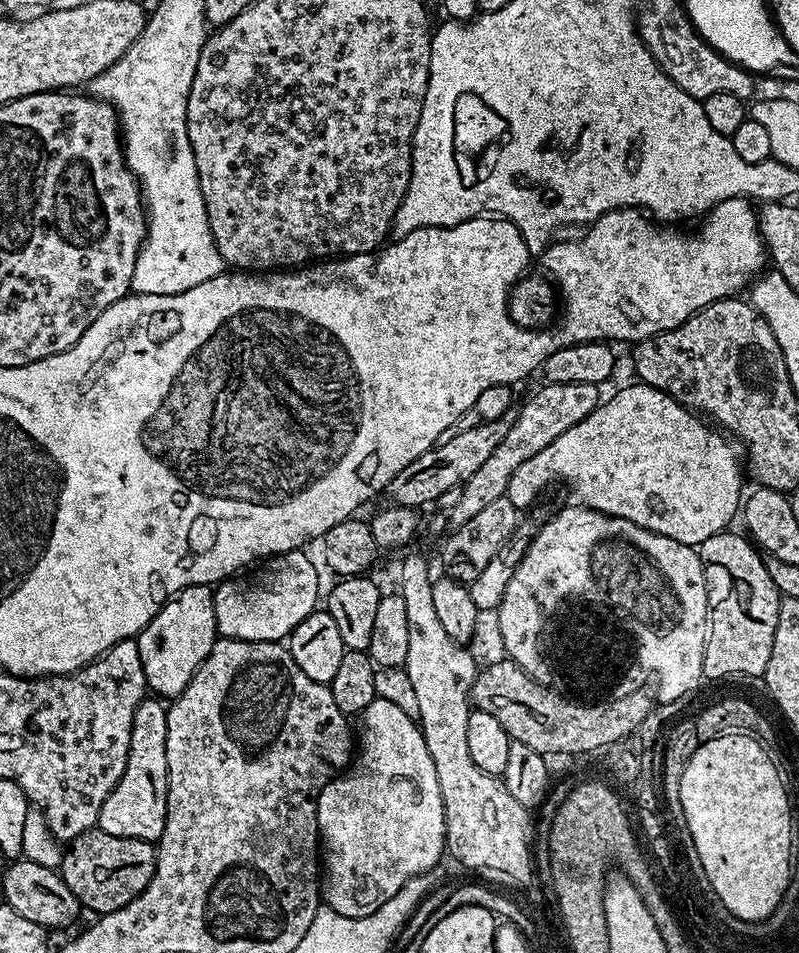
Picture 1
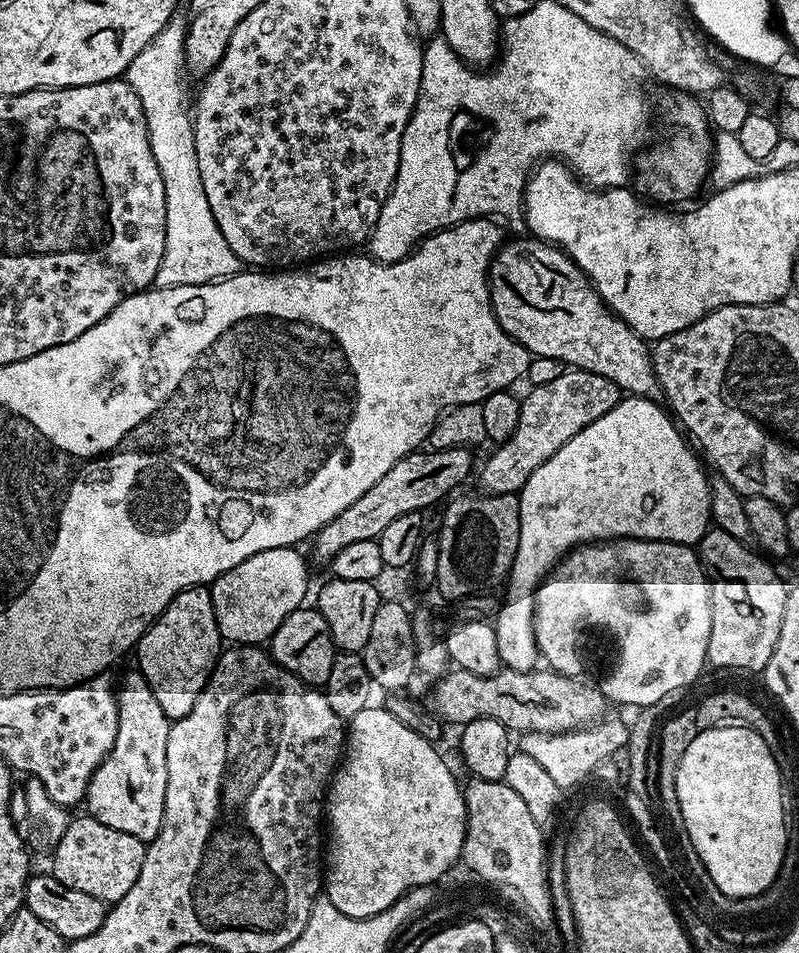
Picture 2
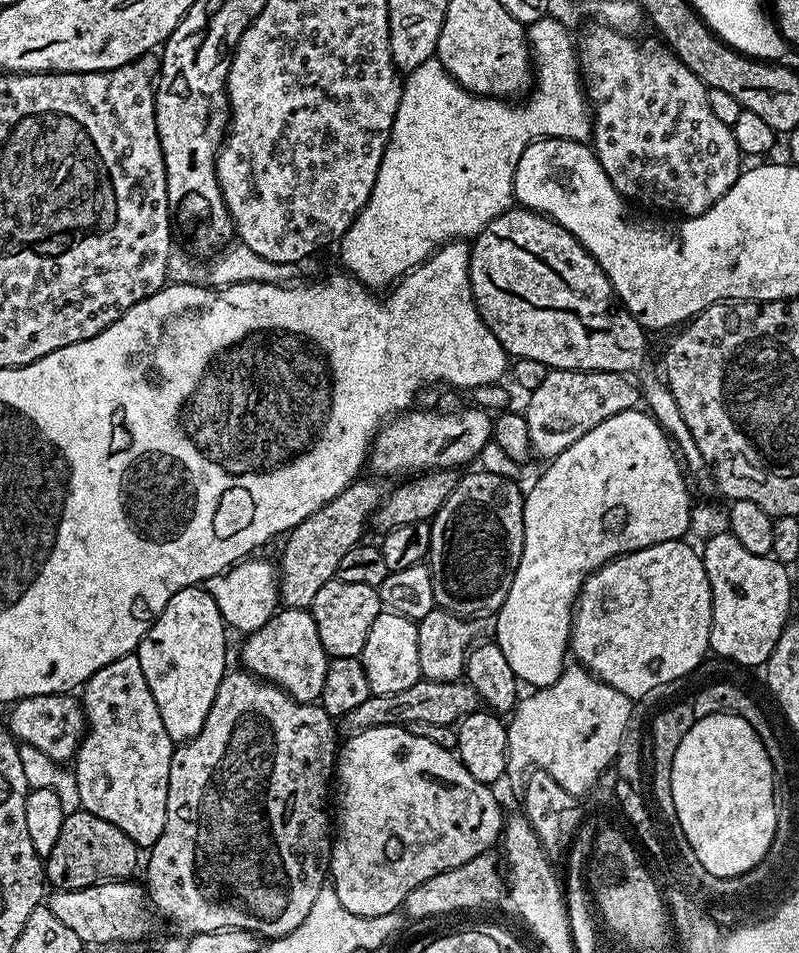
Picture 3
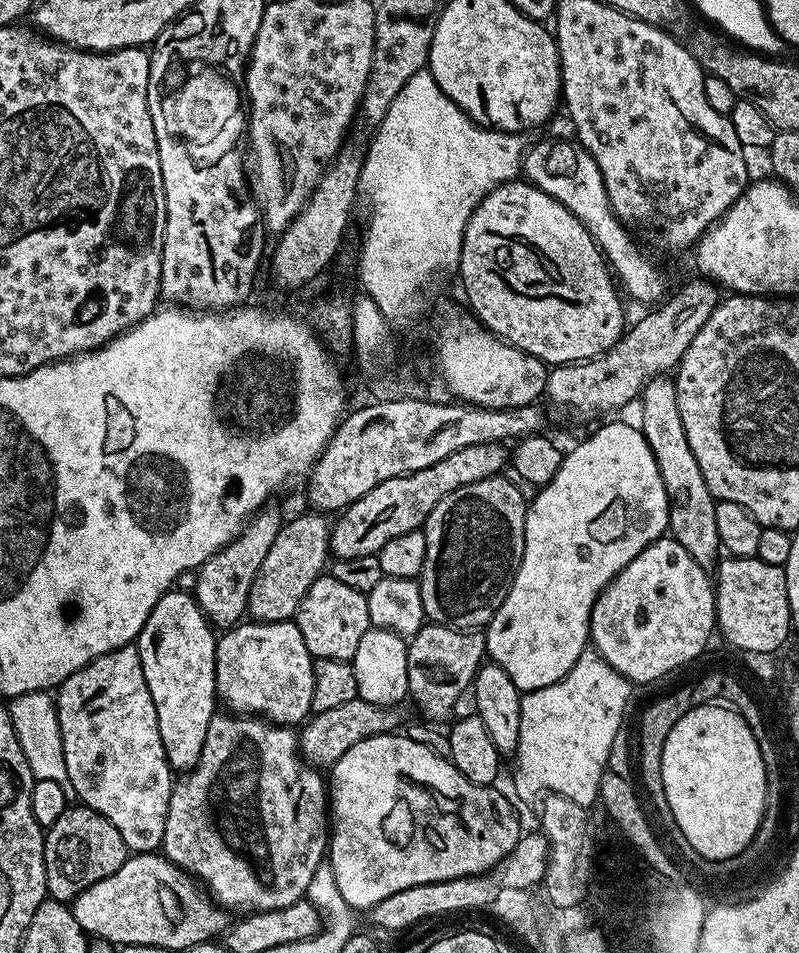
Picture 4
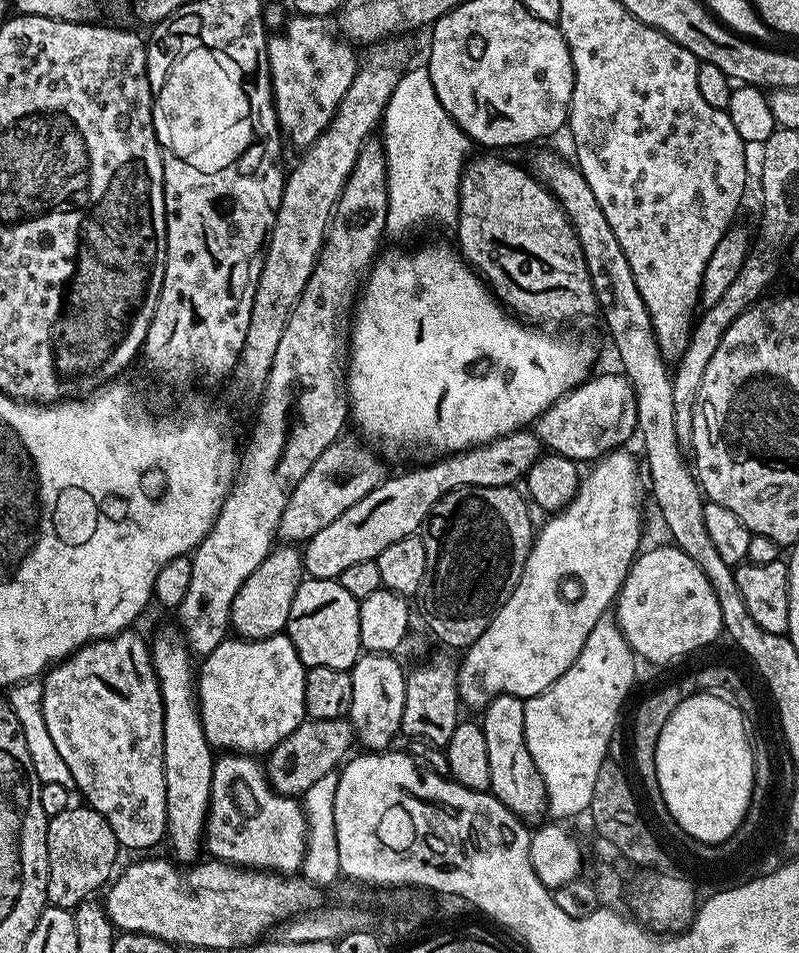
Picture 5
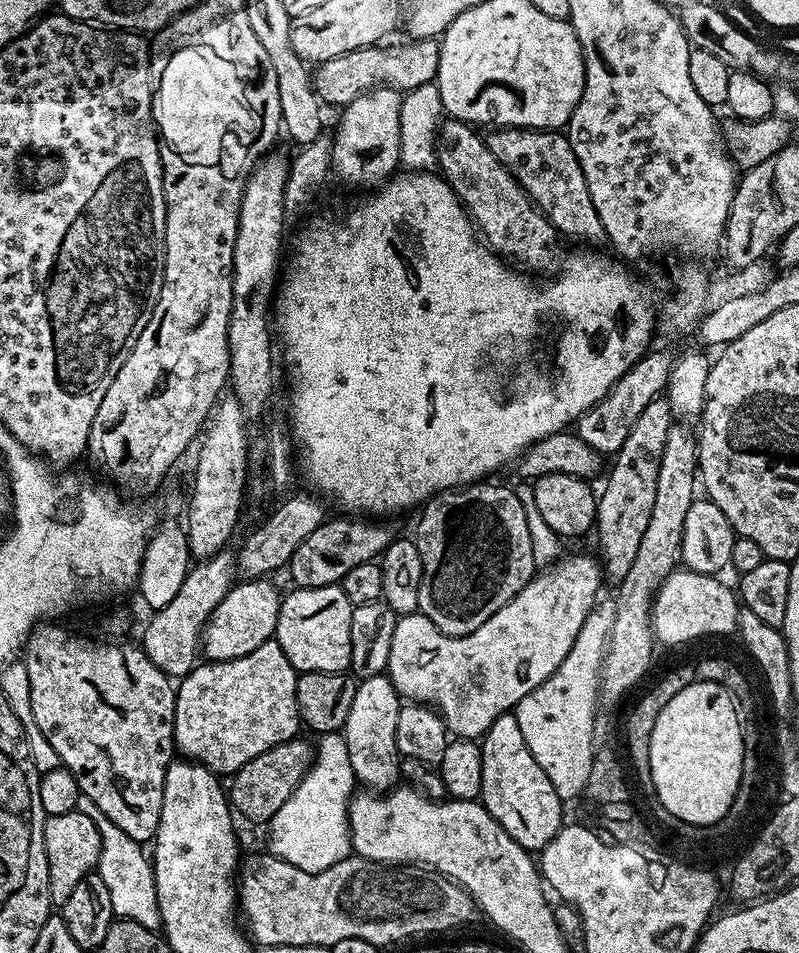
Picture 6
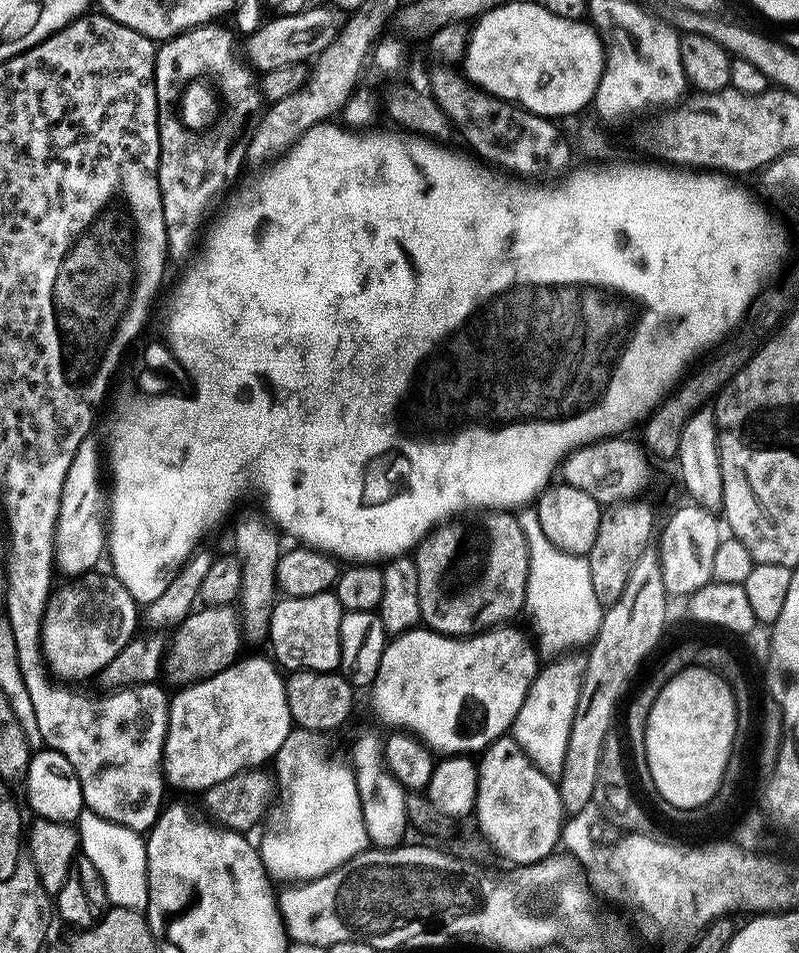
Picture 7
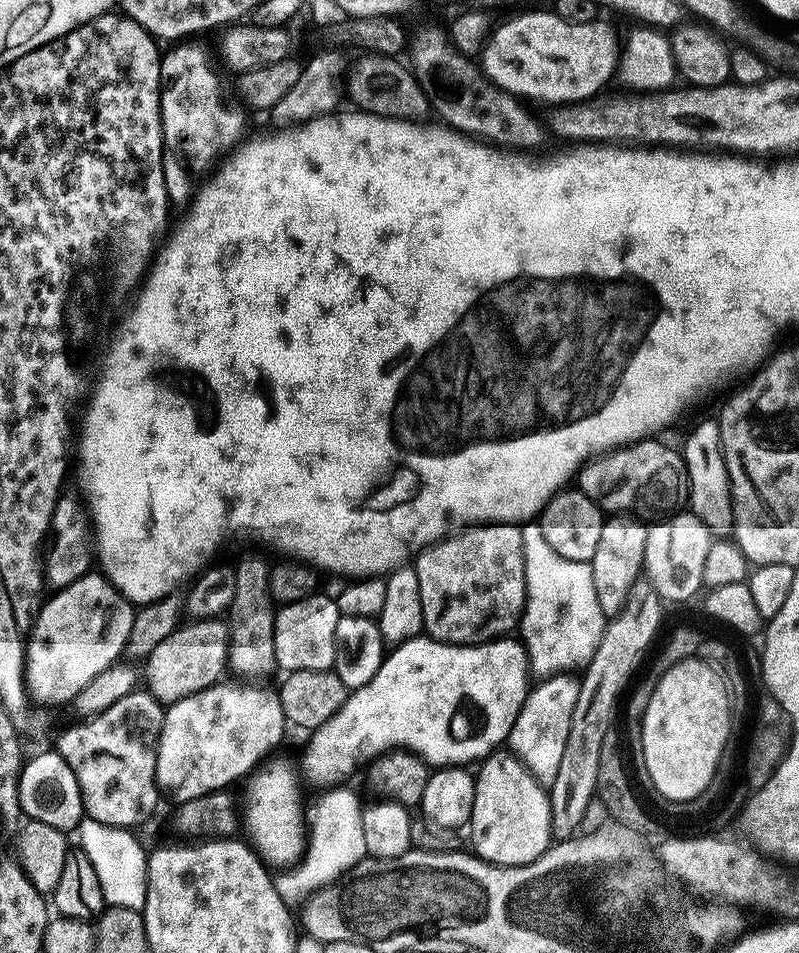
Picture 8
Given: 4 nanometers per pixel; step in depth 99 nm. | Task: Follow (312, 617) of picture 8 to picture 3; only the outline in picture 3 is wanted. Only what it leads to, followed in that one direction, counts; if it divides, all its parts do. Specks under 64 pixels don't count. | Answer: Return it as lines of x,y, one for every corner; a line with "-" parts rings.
333,578
318,590
310,609
314,622
318,626
318,638
329,657
355,656
366,646
366,634
370,634
370,626
374,626
374,618
382,611
380,593
370,586
362,586
358,582
342,582

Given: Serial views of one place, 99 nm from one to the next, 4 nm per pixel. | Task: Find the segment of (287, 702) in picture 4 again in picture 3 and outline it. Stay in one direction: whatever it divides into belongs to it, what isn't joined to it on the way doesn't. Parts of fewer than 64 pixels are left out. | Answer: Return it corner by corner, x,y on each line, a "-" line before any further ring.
281,607
264,626
247,633
243,640
240,656
247,671
275,684
293,700
303,704
319,701
330,657
318,638
318,626
309,609

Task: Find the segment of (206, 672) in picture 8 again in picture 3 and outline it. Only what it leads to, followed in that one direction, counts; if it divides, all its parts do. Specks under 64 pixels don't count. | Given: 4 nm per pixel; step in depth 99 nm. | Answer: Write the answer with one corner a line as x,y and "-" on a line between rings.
357,479
349,484
338,498
322,505
317,512
310,514
292,531
287,533
284,549
280,552
278,561
279,599
285,608
311,609
318,590
326,586
336,575
338,562
346,550
365,539
364,527
370,524
370,517
382,503
382,491
375,484
377,481

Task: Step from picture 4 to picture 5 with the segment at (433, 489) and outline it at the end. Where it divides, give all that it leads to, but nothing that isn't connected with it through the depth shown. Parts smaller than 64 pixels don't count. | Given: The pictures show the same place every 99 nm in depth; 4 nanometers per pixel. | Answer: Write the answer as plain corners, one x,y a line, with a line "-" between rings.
521,430
465,448
462,452
433,459
436,461
425,468
416,468
401,476
389,475
377,488
370,490
366,498
354,502
346,514
338,514
330,526
322,526
318,534
307,540
302,548
304,571
313,580
335,580
347,567
357,562
375,560
382,550
386,550
386,546
390,546
390,542
417,535
428,519
434,502
438,502
450,490
515,485
523,481
540,455
542,445
535,431

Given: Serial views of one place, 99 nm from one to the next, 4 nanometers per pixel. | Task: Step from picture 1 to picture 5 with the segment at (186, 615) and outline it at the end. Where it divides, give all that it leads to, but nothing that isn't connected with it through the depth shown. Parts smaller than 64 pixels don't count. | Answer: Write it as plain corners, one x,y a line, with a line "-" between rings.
179,627
158,629
156,637
151,637
150,651
156,677
160,680
160,693
164,703
164,773
168,819
166,844
172,847
171,855
181,865
188,866
199,857
196,855
202,852
202,841
206,836
214,749
208,743
200,721
194,664
192,668
194,656
185,644

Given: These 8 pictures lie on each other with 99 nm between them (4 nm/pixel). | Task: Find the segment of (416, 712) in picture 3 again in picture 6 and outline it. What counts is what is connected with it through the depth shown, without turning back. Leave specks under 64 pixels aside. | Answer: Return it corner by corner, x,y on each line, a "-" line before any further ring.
293,738
281,744
275,744
270,750
258,754
258,758
250,758
246,766
242,766
234,773
231,777
232,788
230,784
226,795
231,807
239,815
241,812
248,820
268,822
271,821
273,814
282,810
286,798
294,794
298,782
302,782
302,778
308,772
308,767
312,765
313,745
300,739

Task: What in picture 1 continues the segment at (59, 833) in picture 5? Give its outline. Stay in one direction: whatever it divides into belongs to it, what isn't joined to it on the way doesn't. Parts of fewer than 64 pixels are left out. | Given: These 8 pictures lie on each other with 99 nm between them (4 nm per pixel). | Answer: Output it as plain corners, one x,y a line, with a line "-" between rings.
99,830
83,832
67,845
58,869
66,886
85,909
95,914
113,912
126,906
154,878
156,869
156,844
138,838
118,838

